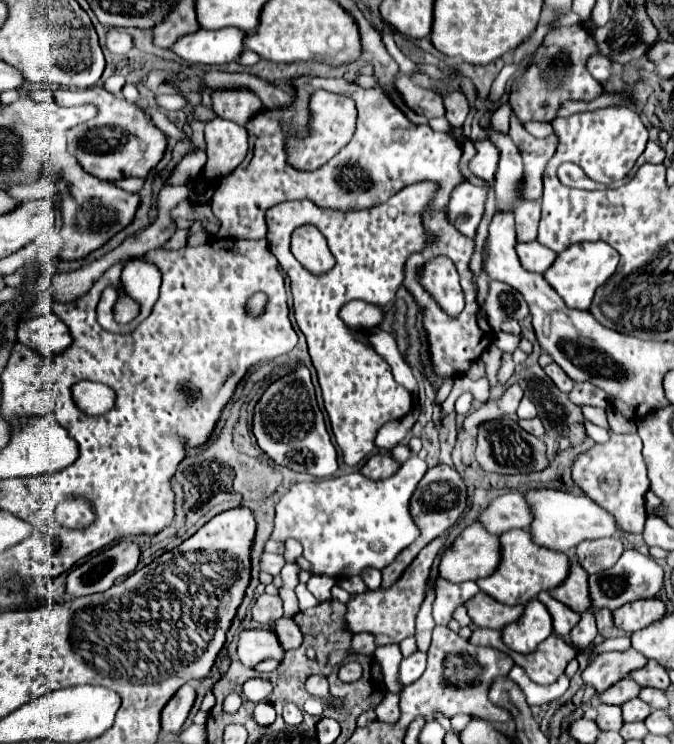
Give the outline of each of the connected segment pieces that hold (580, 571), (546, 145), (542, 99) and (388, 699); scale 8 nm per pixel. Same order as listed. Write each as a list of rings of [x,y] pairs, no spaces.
[[[575,557],[571,559],[571,577],[567,577],[567,581],[563,581],[563,585],[559,585],[559,589],[551,589],[551,595],[565,603],[567,607],[571,607],[573,611],[581,613],[583,609],[589,607],[589,589],[587,589],[587,573],[585,569],[575,561]]]
[[[511,115],[511,129],[509,137],[517,145],[521,157],[523,157],[523,189],[521,189],[521,201],[539,201],[543,197],[543,169],[547,167],[547,161],[555,155],[559,139],[549,135],[547,139],[537,139],[529,135],[521,123]]]
[[[581,25],[557,27],[545,35],[543,45],[539,47],[533,63],[525,69],[513,83],[511,89],[511,107],[519,121],[553,121],[559,105],[567,99],[591,101],[603,93],[599,81],[595,81],[587,69],[585,59],[597,53],[593,37]]]
[[[387,693],[383,697],[383,701],[375,707],[375,713],[377,713],[377,719],[383,721],[383,723],[397,723],[401,713],[399,713],[399,695],[395,693]]]

